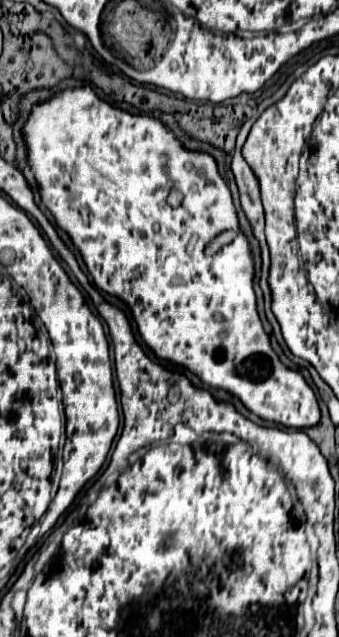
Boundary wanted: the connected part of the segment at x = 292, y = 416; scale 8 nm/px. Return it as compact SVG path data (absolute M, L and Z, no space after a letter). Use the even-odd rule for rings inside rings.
M77 86L77 88L65 88L55 92L51 98L47 98L45 102L39 102L31 108L31 114L23 126L23 140L25 140L25 148L27 148L27 162L29 168L37 180L37 190L41 196L43 206L53 214L57 228L61 228L71 242L75 244L75 248L81 252L83 262L95 282L95 286L111 296L121 298L135 324L137 324L137 332L141 336L141 340L151 348L151 352L175 366L181 366L185 370L189 370L191 374L195 374L203 384L215 388L215 390L223 390L235 398L239 398L243 402L243 406L257 414L263 420L269 422L277 422L283 426L291 426L291 428L307 428L307 426L315 426L319 422L319 406L317 406L317 398L311 390L311 386L305 382L305 378L301 376L301 372L287 368L285 364L281 364L279 356L275 354L275 350L271 348L271 340L267 336L267 332L263 330L259 312L257 312L257 296L253 290L253 278L255 278L255 266L253 266L253 250L251 244L247 240L247 236L241 230L239 218L237 218L237 210L233 204L233 196L229 190L229 184L225 182L225 178L219 174L219 166L215 162L215 158L207 152L201 150L189 150L181 144L181 140L177 138L177 134L163 124L159 118L147 116L147 114L129 114L127 110L115 108L109 102L101 100L91 86ZM173 188L179 188L183 194L183 202L179 208L173 208L167 204L167 196ZM231 230L235 236L229 244L223 244L217 254L205 254L207 246L223 232Z

